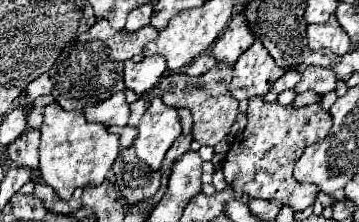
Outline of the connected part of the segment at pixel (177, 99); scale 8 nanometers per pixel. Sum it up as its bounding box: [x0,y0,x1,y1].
[156,63,238,147]

